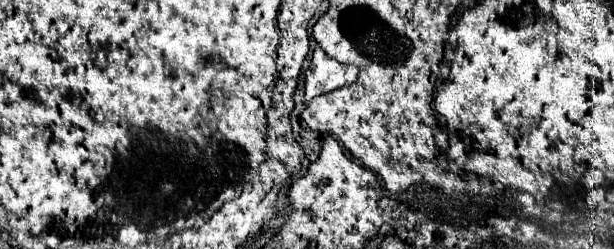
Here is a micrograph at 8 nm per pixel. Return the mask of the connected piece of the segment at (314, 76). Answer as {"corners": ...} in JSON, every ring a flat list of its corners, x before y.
{"corners":[[316,48,312,54,310,70,306,72,306,102,314,100,320,94,332,92,346,84,352,84,358,78,358,70,352,64,342,64,336,58,324,54]]}

